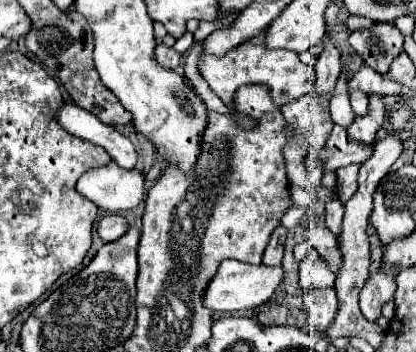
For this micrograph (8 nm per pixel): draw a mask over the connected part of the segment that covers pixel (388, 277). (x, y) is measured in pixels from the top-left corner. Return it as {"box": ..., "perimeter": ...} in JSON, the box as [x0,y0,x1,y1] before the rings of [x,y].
{"box":[359,268,395,322],"perimeter":[[[379,268],[375,274],[371,274],[359,296],[363,316],[375,322],[381,316],[381,306],[393,298],[393,292],[395,292],[395,274],[391,270]]]}

